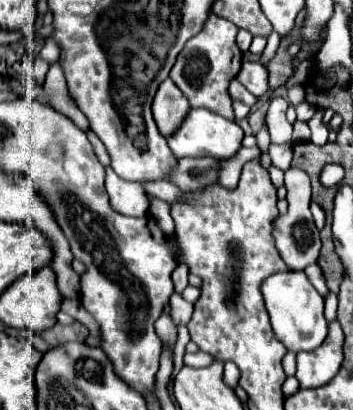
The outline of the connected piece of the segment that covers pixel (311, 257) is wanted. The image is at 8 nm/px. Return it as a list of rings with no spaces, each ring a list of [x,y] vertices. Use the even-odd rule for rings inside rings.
[[[287,168],[285,170],[285,186],[287,186],[287,202],[289,202],[289,210],[285,216],[277,216],[277,220],[273,222],[273,240],[275,240],[275,248],[279,250],[281,258],[285,260],[285,264],[291,270],[303,270],[309,264],[315,264],[319,258],[319,248],[321,248],[321,240],[319,240],[319,230],[313,224],[313,216],[309,210],[309,202],[311,202],[311,184],[309,184],[309,176],[307,172],[299,170],[299,168]]]

